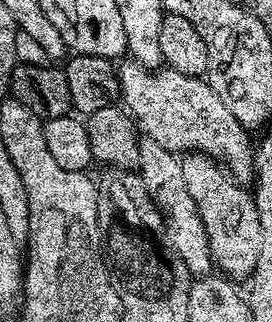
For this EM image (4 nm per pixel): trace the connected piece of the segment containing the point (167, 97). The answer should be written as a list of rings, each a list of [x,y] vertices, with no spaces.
[[[126,61],[123,67],[117,68],[118,73],[118,86],[120,88],[120,99],[124,104],[125,110],[129,112],[131,116],[136,120],[137,126],[140,128],[141,134],[145,138],[156,141],[156,145],[164,145],[164,149],[175,153],[197,153],[200,155],[209,155],[210,158],[218,160],[221,166],[225,167],[229,171],[230,176],[240,184],[246,185],[251,182],[254,178],[254,148],[255,144],[250,143],[251,132],[247,128],[240,125],[240,121],[236,121],[236,117],[232,117],[232,113],[228,110],[228,105],[224,105],[224,101],[220,101],[220,97],[216,97],[216,93],[210,88],[209,83],[206,82],[205,78],[197,75],[185,75],[184,73],[176,73],[169,69],[151,69],[148,67],[141,67],[139,63],[133,61]]]

